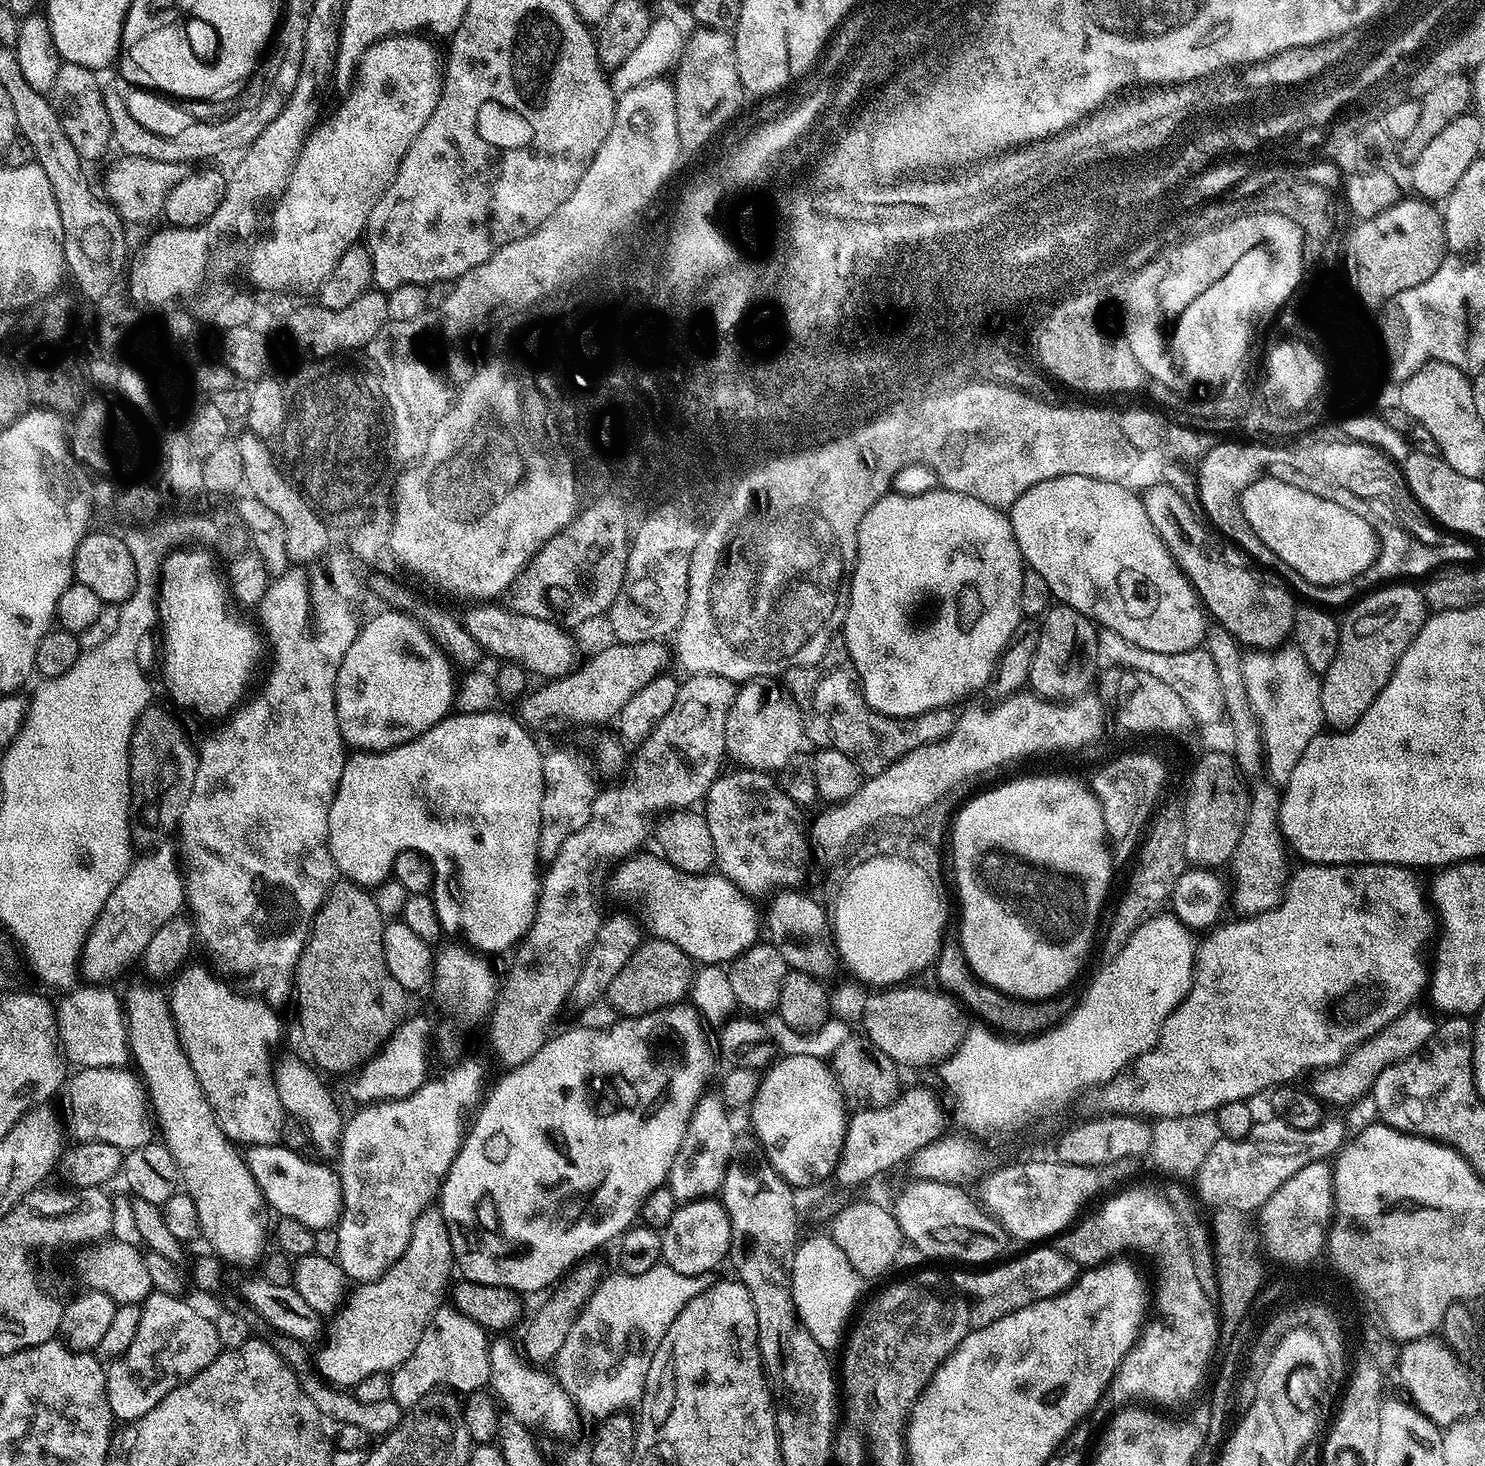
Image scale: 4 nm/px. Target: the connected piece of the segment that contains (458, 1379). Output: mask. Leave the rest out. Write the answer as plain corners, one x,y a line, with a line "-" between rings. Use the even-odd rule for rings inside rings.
451,1306
437,1308
435,1314
430,1318
418,1346
414,1346
414,1354
410,1354
410,1358
406,1358
402,1367
391,1373
391,1398
396,1400
404,1410
411,1410
423,1396
429,1396
430,1393
440,1389
453,1388
454,1391
460,1392
459,1394
481,1391
491,1378
489,1345
489,1333
485,1329
479,1328
473,1320
466,1318

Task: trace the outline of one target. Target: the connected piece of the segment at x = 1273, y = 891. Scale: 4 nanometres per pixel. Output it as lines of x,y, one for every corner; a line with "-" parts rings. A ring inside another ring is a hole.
1253,799
1248,811
1248,821
1244,824
1236,852
1230,861
1230,869
1232,868
1240,883
1240,889
1236,892
1236,908
1240,911
1237,913
1255,916
1257,912
1280,903
1290,875
1287,855
1289,853
1280,834
1277,805
1268,800

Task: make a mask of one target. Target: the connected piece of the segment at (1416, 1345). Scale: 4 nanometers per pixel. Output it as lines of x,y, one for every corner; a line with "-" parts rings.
1421,1338
1407,1341
1399,1349
1399,1372
1400,1384
1410,1394
1409,1401
1434,1426
1439,1422
1450,1422
1464,1410
1468,1398
1467,1371
1443,1339

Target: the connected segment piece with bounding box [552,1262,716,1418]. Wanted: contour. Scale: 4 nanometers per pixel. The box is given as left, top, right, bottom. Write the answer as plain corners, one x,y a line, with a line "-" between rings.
661,1262
642,1275
614,1272
594,1288
552,1363
555,1379
572,1395
577,1409
585,1417
603,1418
635,1405
644,1394
646,1374
662,1338
686,1303
715,1281
713,1272
684,1275

